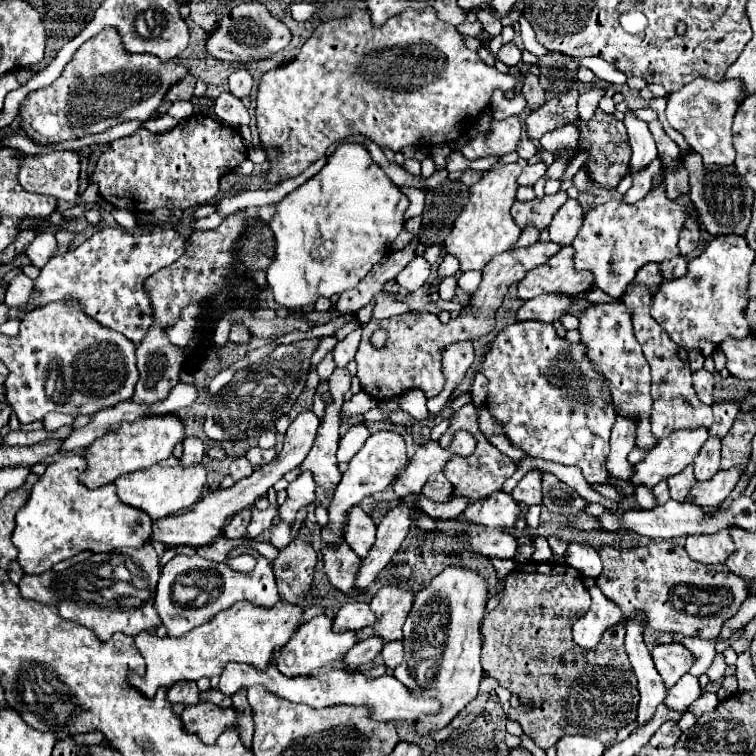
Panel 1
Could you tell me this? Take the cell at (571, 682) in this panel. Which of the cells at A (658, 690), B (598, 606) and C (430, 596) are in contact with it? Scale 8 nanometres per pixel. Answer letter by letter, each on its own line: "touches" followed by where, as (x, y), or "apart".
A: touches (625, 649)
B: touches (581, 616)
C: touches (480, 658)

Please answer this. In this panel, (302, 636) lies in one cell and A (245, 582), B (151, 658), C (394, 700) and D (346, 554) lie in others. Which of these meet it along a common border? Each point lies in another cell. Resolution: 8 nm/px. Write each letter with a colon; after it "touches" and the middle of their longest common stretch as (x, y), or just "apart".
A: apart
B: touches (290, 638)
C: touches (299, 675)
D: apart

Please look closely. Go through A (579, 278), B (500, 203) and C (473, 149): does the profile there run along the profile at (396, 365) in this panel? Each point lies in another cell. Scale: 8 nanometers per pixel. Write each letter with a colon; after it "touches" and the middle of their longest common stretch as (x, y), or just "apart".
A: touches (538, 266)
B: touches (493, 257)
C: apart

